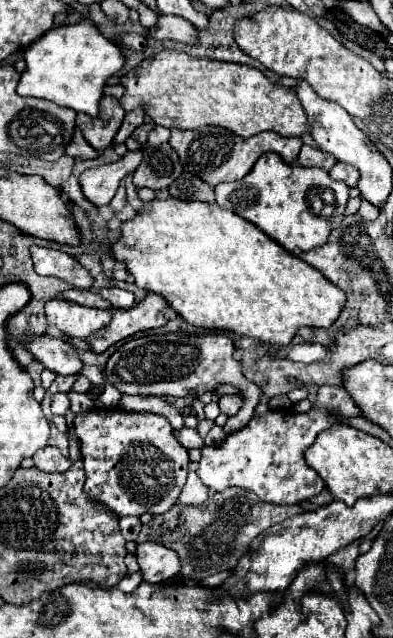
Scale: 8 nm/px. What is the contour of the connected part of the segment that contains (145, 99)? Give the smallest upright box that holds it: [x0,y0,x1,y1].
[121,50,309,138]

